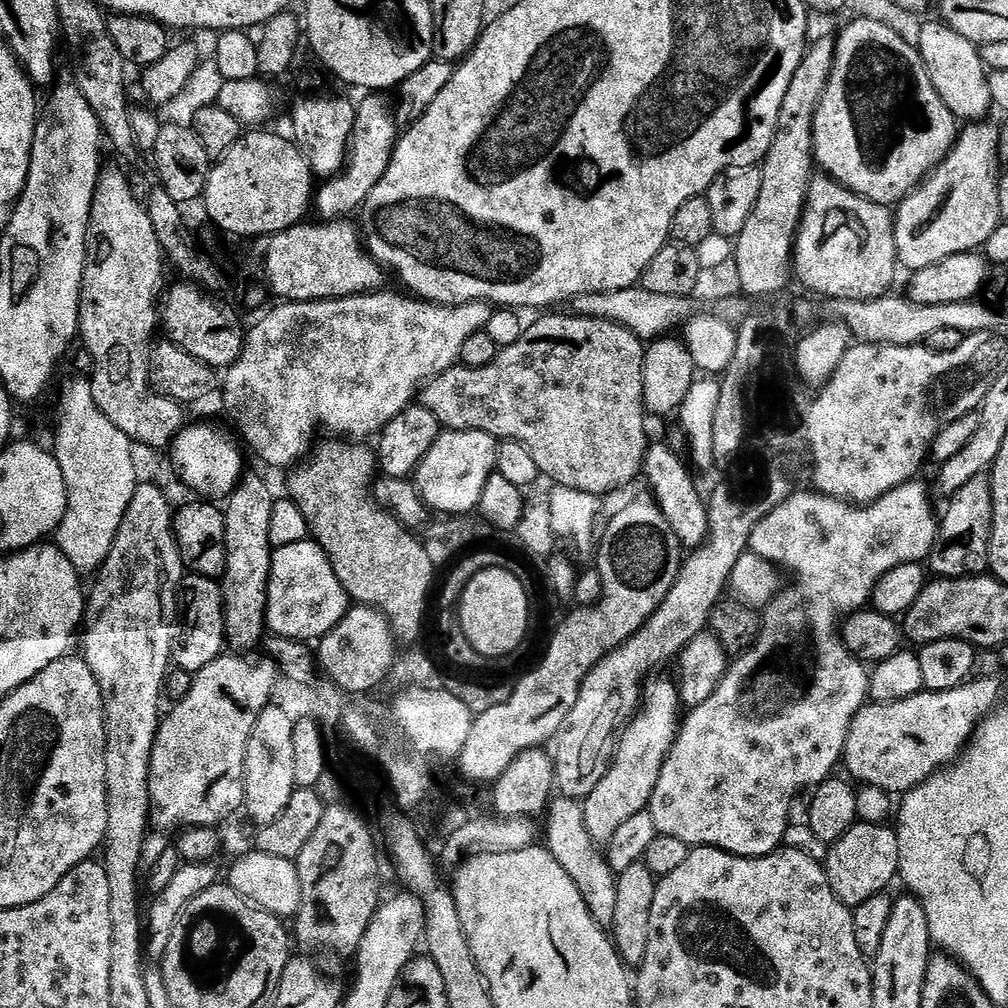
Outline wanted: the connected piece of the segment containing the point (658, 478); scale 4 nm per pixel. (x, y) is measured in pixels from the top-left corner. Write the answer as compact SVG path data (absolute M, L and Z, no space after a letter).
M653 443L644 459L642 469L657 498L656 504L670 522L671 530L679 538L681 545L688 550L704 546L709 532L707 503L701 496L692 476L680 456L665 443Z

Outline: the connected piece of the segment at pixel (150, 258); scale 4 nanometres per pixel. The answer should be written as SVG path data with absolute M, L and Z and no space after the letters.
M105 167L101 171L94 202L90 206L90 222L86 238L86 266L82 278L80 295L80 331L79 339L84 339L96 369L90 373L94 400L102 414L129 436L133 442L144 443L156 449L167 449L185 427L185 409L177 401L169 400L153 390L148 378L148 357L154 347L152 331L158 328L158 301L162 296L160 283L164 280L166 257L154 234L154 222L150 222L147 207L136 197L132 184L124 172L116 168Z

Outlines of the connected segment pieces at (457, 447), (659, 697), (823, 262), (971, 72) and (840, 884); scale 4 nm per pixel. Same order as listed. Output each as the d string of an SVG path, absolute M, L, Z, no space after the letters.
M441 431L428 455L414 470L414 487L419 499L440 512L436 514L455 517L475 513L487 480L497 471L497 451L496 437L485 432Z
M668 680L650 684L643 693L638 711L619 733L620 745L612 756L612 765L609 763L603 769L604 777L593 793L582 801L586 830L590 830L592 839L597 842L607 842L614 837L615 830L622 822L629 821L634 815L647 809L648 803L652 801L654 786L658 786L668 751L676 742L682 723L682 701L677 685Z
M813 179L808 188L808 199L795 237L794 276L810 291L817 292L820 298L877 300L891 289L888 287L896 280L898 257L893 209L851 192L837 180L823 179Z
M940 22L922 24L918 47L921 58L928 67L932 85L938 90L942 102L946 102L946 106L955 114L957 121L983 121L983 116L987 114L988 108L993 107L993 103L988 85L989 69L984 67L981 49L962 38L962 34L958 34L953 28Z
M857 822L842 839L828 849L826 871L834 894L847 908L857 909L860 904L881 895L887 884L897 879L900 870L898 838L891 827L884 824Z

